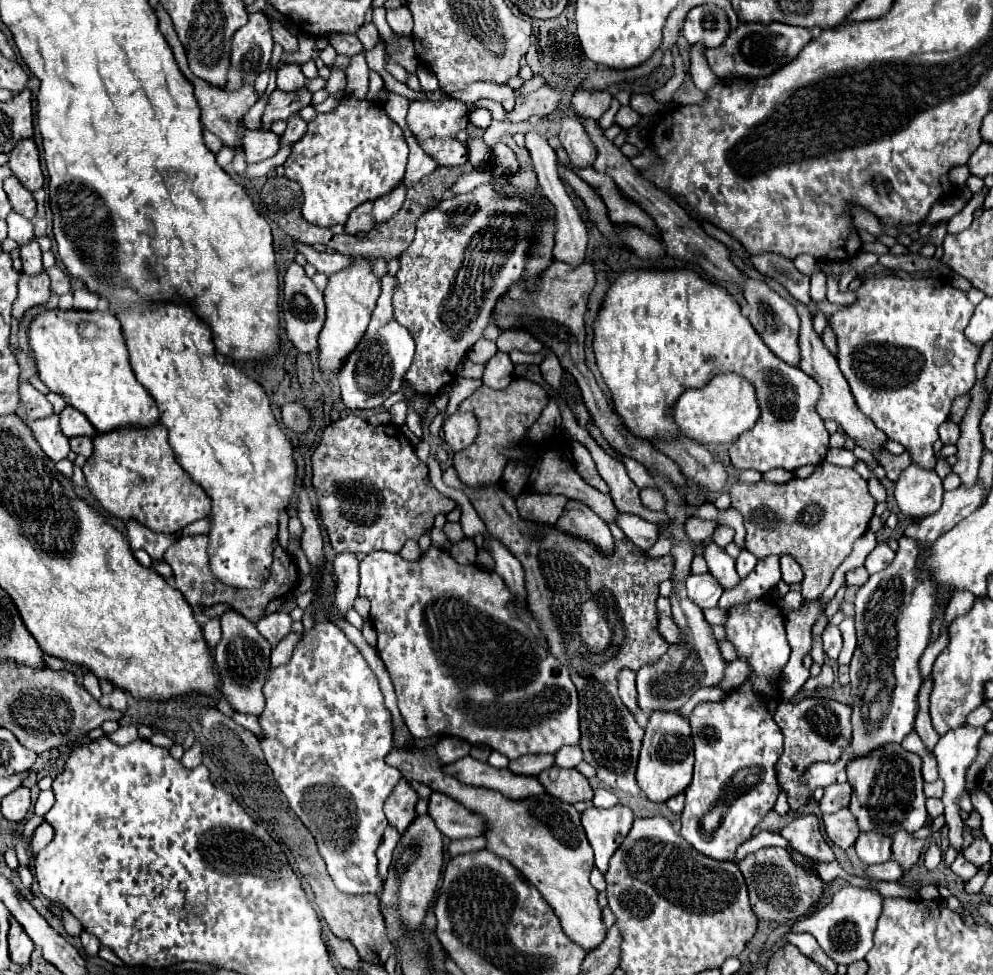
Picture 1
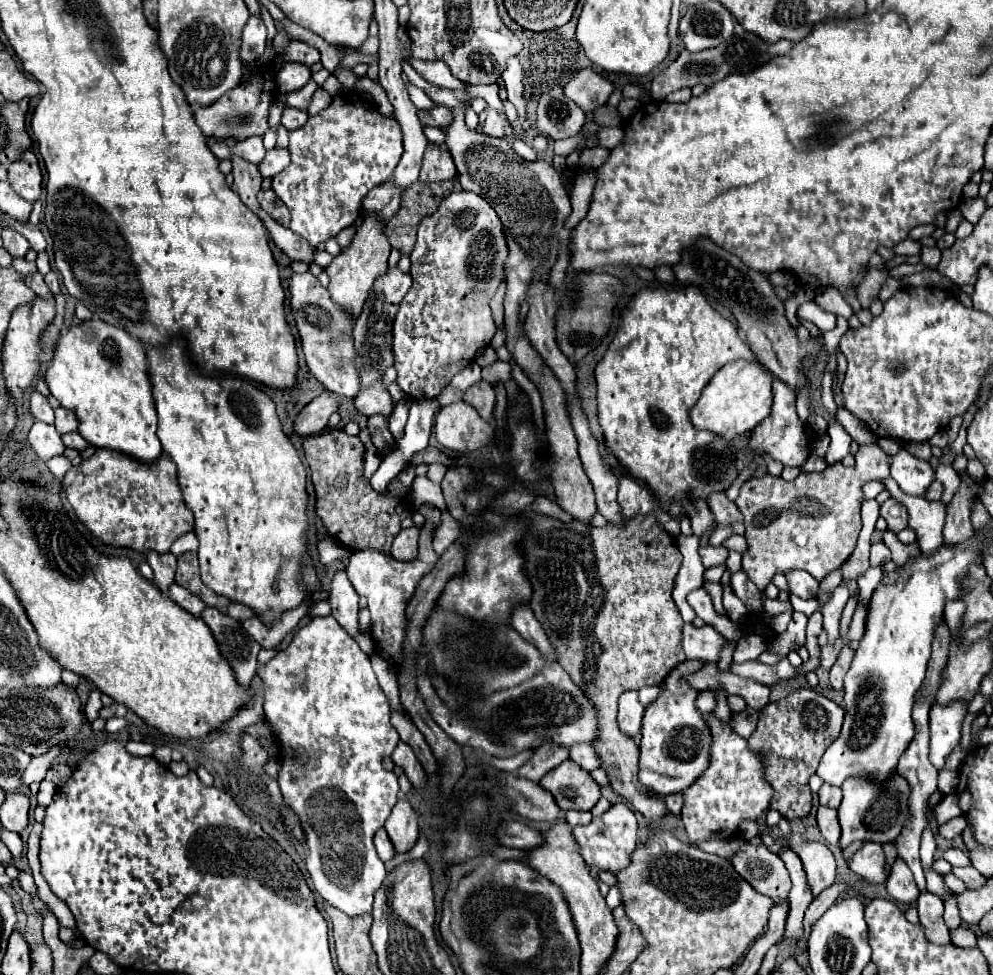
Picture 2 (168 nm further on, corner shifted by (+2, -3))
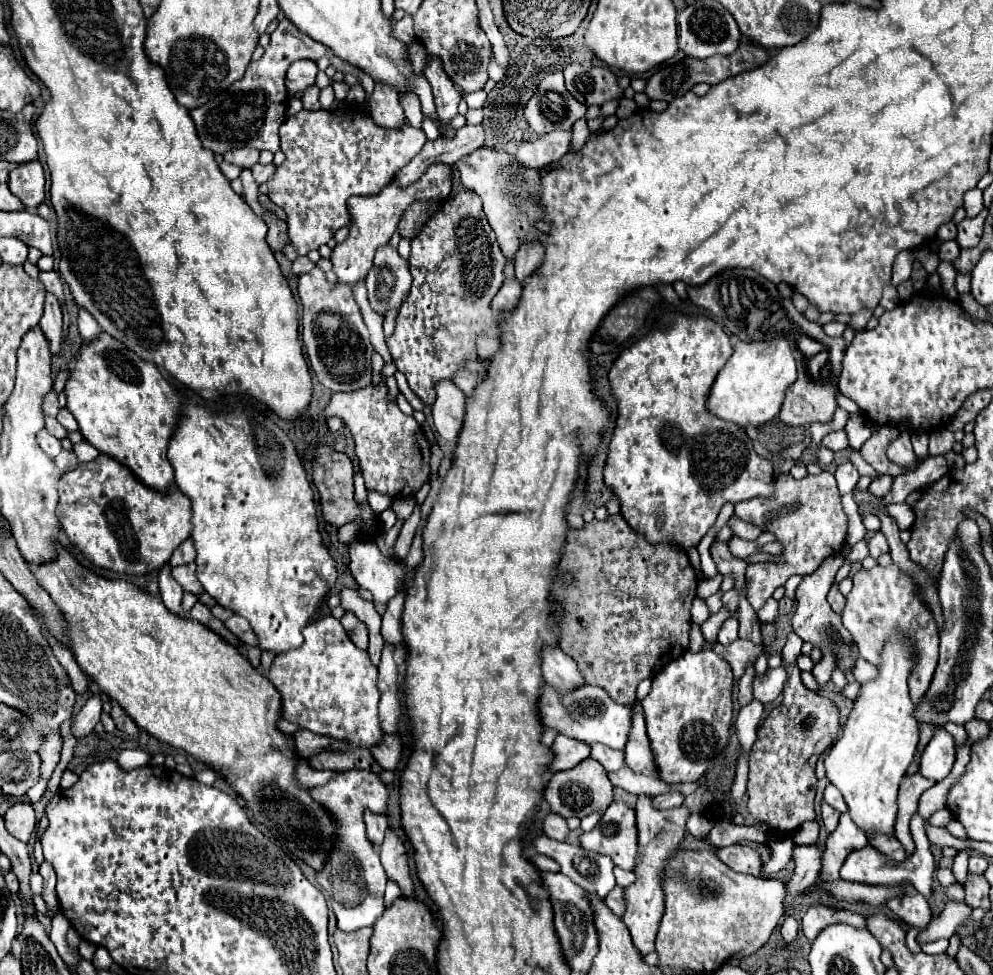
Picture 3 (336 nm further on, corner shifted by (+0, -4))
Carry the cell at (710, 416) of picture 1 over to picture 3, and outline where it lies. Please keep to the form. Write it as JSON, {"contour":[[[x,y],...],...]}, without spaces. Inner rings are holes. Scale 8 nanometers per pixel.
{"contour":[[[775,338],[765,342],[737,342],[733,356],[719,372],[707,408],[723,420],[735,422],[741,428],[753,424],[755,428],[773,420],[783,404],[787,388],[795,382],[797,370],[793,360],[793,348],[787,338]]]}

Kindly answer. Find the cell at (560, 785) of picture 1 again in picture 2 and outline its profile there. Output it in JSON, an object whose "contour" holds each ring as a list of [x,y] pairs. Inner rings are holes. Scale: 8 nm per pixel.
{"contour":[[[571,759],[563,761],[557,769],[551,769],[539,783],[551,791],[557,805],[565,811],[589,811],[601,797],[599,785]]]}

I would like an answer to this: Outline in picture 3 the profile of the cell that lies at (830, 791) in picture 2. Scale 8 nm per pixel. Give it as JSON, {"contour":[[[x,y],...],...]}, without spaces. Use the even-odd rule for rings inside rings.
{"contour":[[[829,784],[827,788],[825,788],[825,802],[827,804],[831,804],[835,810],[839,810],[839,812],[845,812],[847,810],[847,806],[845,806],[845,802],[843,802],[843,796],[841,796],[841,792],[833,786],[833,784]]]}

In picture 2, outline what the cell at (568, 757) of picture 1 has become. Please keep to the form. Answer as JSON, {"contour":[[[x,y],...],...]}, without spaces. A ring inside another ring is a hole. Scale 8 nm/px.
{"contour":[[[583,743],[583,745],[573,745],[569,749],[569,759],[575,761],[581,769],[585,771],[593,771],[599,767],[599,757],[595,755],[595,751],[591,749],[591,745]]]}

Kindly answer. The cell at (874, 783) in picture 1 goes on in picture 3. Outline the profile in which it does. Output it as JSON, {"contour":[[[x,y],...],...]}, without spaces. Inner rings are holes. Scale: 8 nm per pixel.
{"contour":[[[841,814],[839,826],[829,834],[827,848],[823,854],[823,868],[819,878],[821,880],[839,880],[839,868],[843,866],[845,858],[865,846],[865,832],[855,826],[849,814]]]}

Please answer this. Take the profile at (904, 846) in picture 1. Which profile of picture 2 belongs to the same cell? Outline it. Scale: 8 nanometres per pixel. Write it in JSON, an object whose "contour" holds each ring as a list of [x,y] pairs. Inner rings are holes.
{"contour":[[[901,857],[895,859],[893,867],[891,867],[891,875],[887,879],[887,891],[893,899],[905,903],[905,905],[913,905],[919,897],[919,889],[915,885],[913,873],[911,869],[901,861]]]}

